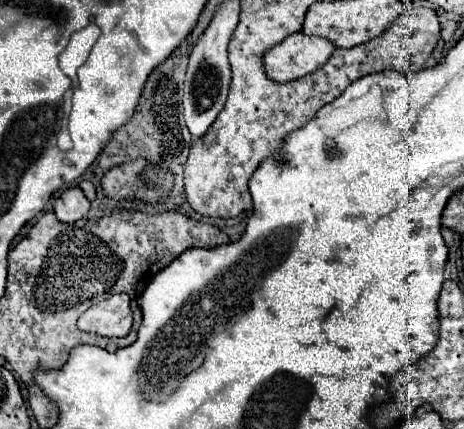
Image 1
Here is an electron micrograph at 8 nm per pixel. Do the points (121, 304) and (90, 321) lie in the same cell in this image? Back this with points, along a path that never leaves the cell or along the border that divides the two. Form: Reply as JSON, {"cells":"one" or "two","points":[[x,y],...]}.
{"cells":"one","points":[[109,315]]}

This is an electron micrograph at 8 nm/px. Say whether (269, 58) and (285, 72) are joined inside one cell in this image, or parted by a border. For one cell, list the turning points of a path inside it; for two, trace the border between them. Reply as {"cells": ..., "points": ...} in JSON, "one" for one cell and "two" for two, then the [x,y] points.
{"cells":"one","points":[[286,71]]}

